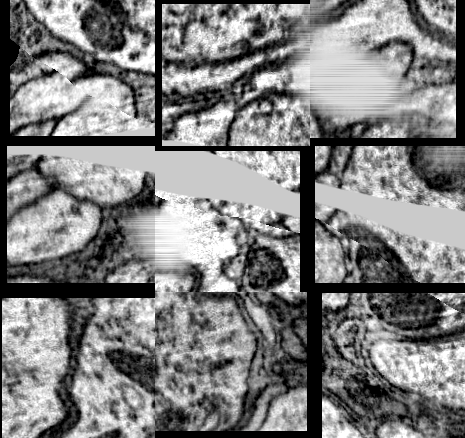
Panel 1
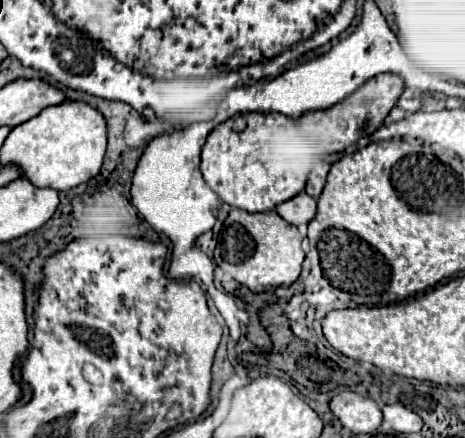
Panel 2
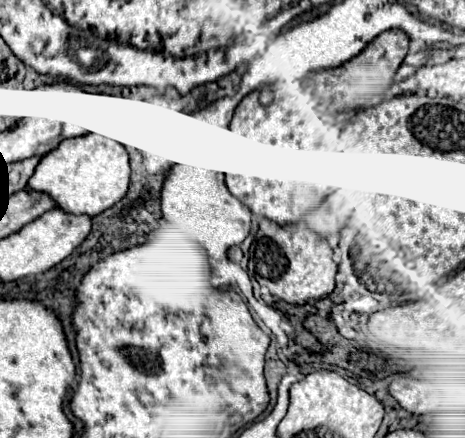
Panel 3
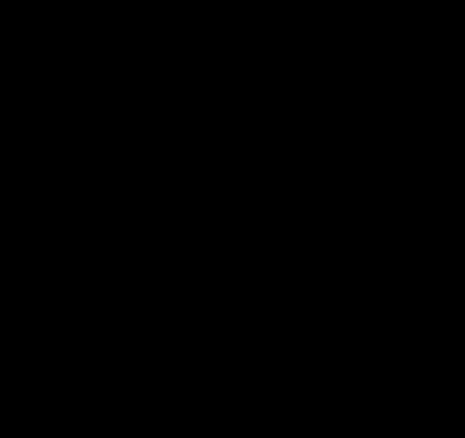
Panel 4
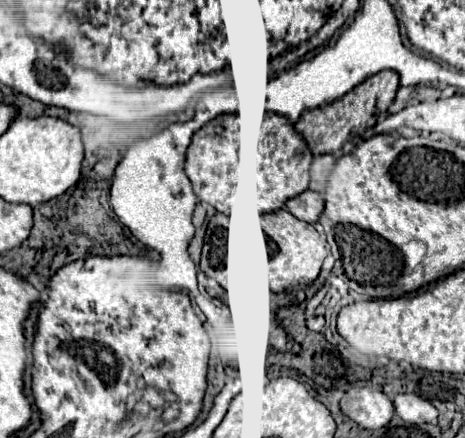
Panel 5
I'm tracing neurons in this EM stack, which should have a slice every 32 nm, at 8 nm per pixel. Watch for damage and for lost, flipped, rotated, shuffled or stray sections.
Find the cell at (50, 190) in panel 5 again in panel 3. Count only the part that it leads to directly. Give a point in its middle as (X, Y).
(87, 177)

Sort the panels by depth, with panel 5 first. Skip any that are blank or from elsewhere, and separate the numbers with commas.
5, 1, 2, 3

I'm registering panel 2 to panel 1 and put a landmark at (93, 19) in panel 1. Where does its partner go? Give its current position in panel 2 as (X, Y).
(64, 47)

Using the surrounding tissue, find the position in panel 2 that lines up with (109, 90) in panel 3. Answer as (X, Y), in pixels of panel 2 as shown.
(88, 97)

